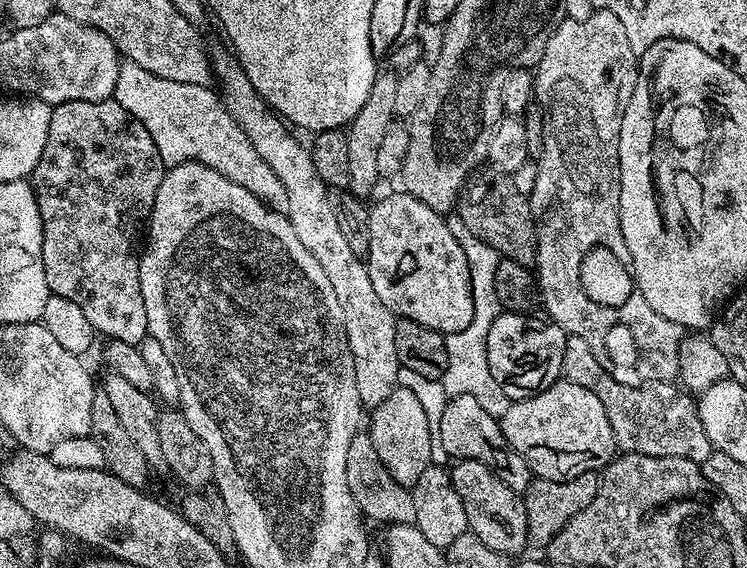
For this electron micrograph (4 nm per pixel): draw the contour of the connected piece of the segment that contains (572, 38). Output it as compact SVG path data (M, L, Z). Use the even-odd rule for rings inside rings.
M594 10L590 18L585 20L569 20L567 18L560 21L559 26L550 34L550 42L546 42L546 50L542 54L540 63L534 69L534 100L544 113L545 124L545 152L538 161L540 168L536 172L536 181L532 184L530 191L533 218L536 223L536 261L534 263L534 275L538 281L540 289L540 300L543 311L549 320L563 330L568 336L577 336L586 342L586 346L591 346L592 342L608 328L610 324L610 314L614 314L614 308L626 312L626 314L646 314L650 306L642 304L642 290L637 288L630 292L630 278L632 277L632 259L630 250L626 250L626 238L622 238L622 226L620 225L620 215L618 214L618 198L620 197L620 159L618 158L618 138L622 130L622 118L626 114L626 106L630 106L630 98L634 94L634 86L640 77L640 65L638 54L634 46L630 46L630 38L626 38L626 26L618 22L614 14L603 10Z

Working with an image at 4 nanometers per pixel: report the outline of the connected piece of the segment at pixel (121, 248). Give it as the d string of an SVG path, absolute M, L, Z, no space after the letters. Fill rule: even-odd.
M114 98L99 100L98 102L66 102L53 107L50 118L50 134L46 134L46 146L42 150L42 158L38 158L38 166L32 172L30 183L38 210L42 218L42 266L47 270L46 286L49 293L61 295L75 303L86 314L87 321L96 334L118 342L126 342L139 346L148 338L148 323L146 322L146 306L142 302L142 286L140 285L140 258L142 255L142 237L146 232L149 216L152 215L154 198L158 194L158 186L162 186L162 178L166 165L162 162L162 154L158 146L154 146L154 138L150 138L150 130L142 122L138 122ZM60 252L68 261L56 260Z

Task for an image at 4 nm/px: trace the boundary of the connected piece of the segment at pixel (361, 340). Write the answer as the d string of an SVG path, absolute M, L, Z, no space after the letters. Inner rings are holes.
M231 51L212 56L212 71L226 110L234 122L242 126L246 138L250 138L254 150L262 154L266 166L270 166L270 170L278 174L282 186L286 186L286 198L290 198L286 215L294 226L294 234L298 234L298 242L302 242L302 246L306 246L306 250L318 258L318 266L322 266L326 278L330 278L330 286L334 286L334 298L338 298L338 306L342 306L346 338L356 360L354 378L360 403L368 410L376 408L386 402L392 389L397 387L396 379L401 368L398 350L394 350L397 317L386 306L382 306L382 298L378 298L378 294L374 294L374 286L370 286L367 263L356 256L354 250L350 250L350 242L346 242L346 237L342 235L338 214L332 206L330 189L322 182L322 178L318 178L311 151L296 141L297 133L273 112L258 90L254 90L250 78L246 78L246 70L242 70L240 61Z

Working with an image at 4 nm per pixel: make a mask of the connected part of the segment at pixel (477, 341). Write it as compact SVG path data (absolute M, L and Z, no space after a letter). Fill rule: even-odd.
M461 231L459 238L470 266L474 318L470 318L470 326L466 326L466 330L447 333L446 358L448 361L442 381L444 393L449 398L458 394L471 394L485 408L486 414L500 418L506 414L510 401L502 390L502 386L498 386L498 382L494 382L490 374L490 366L486 362L486 334L490 334L490 326L494 326L494 318L498 318L502 311L498 294L494 294L494 270L498 270L498 262L502 257L499 252L495 252L470 232Z

